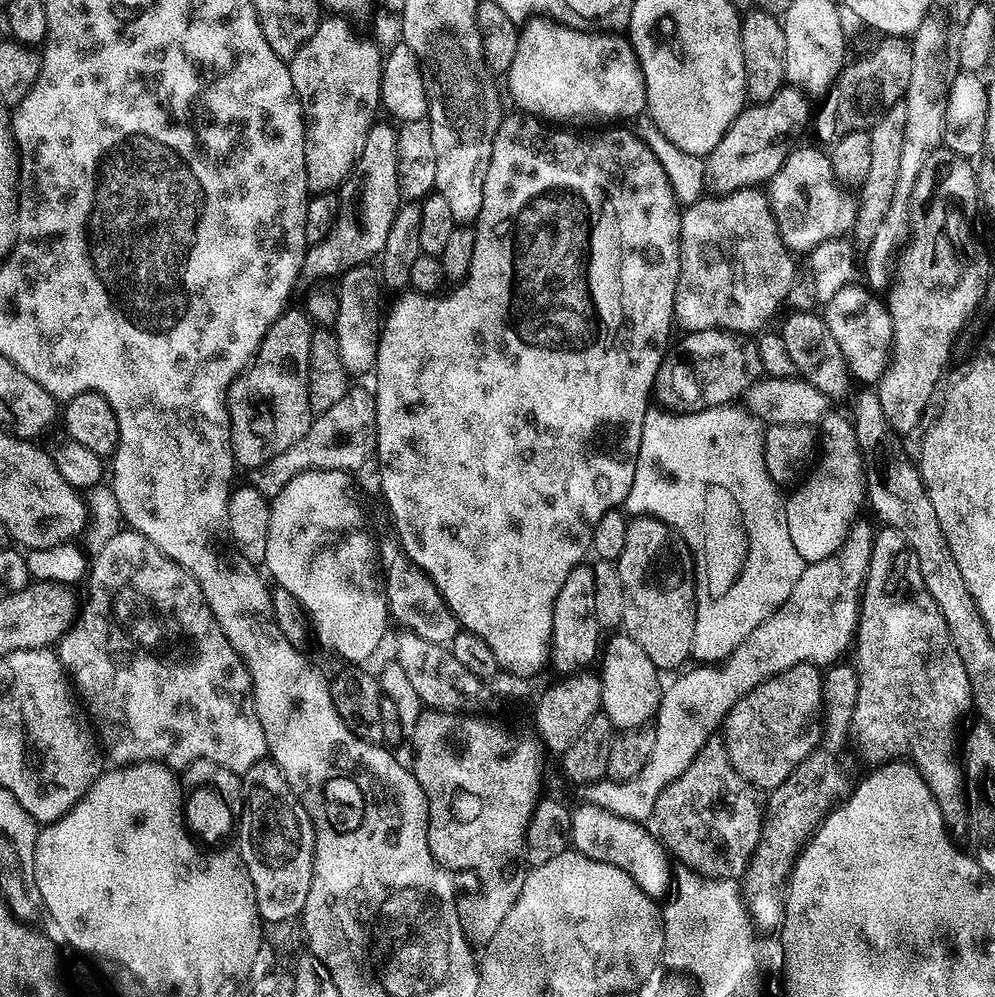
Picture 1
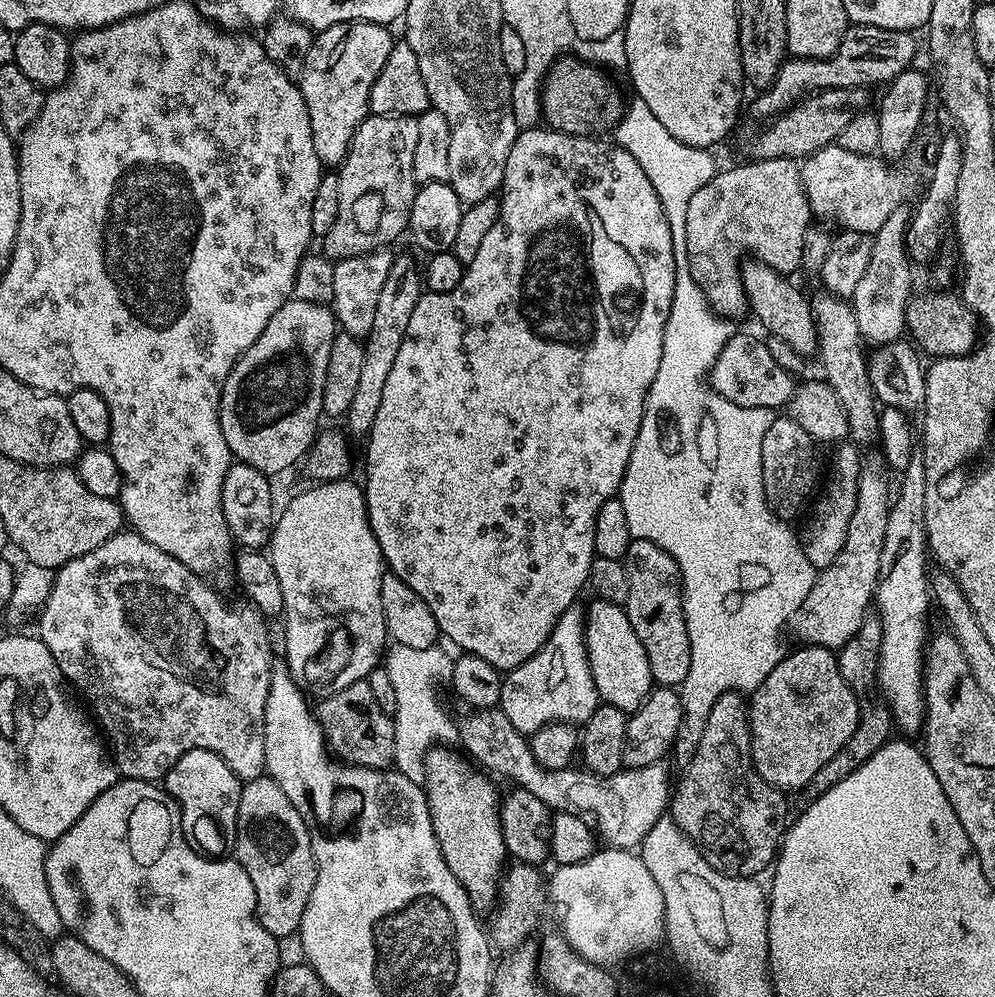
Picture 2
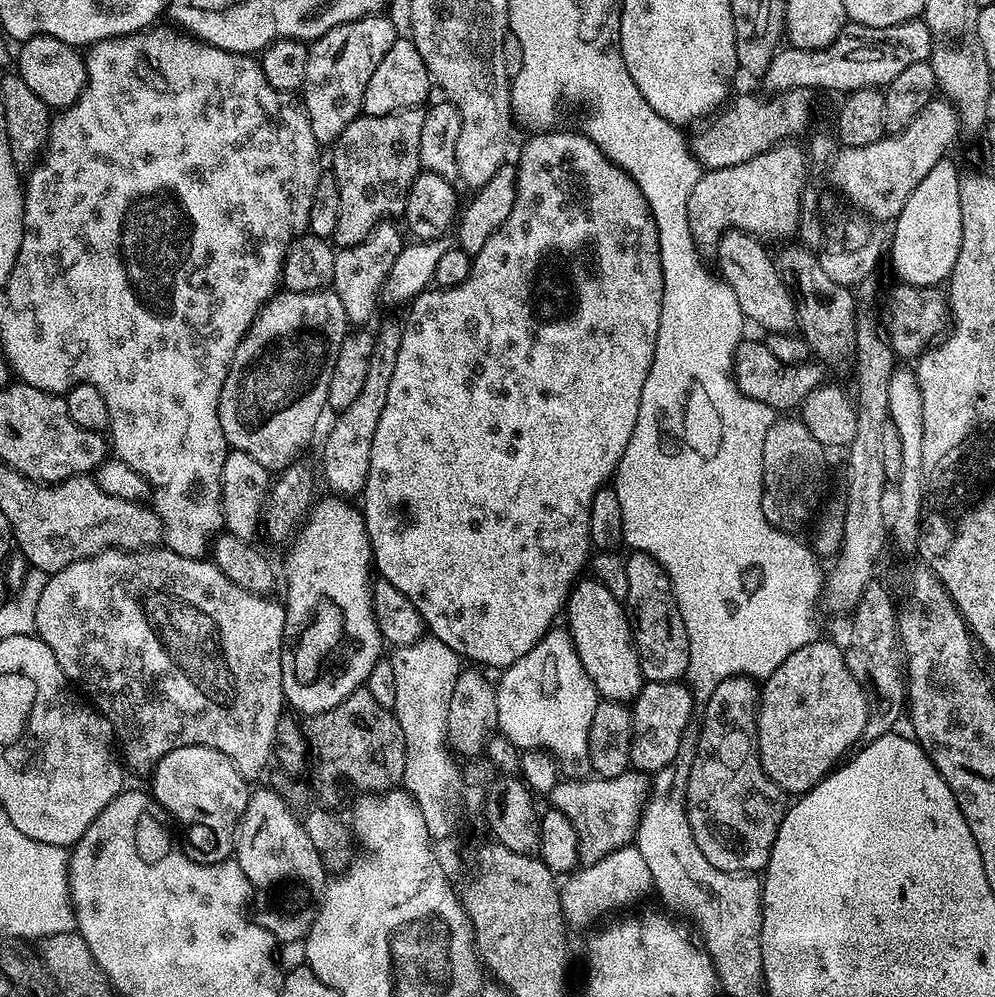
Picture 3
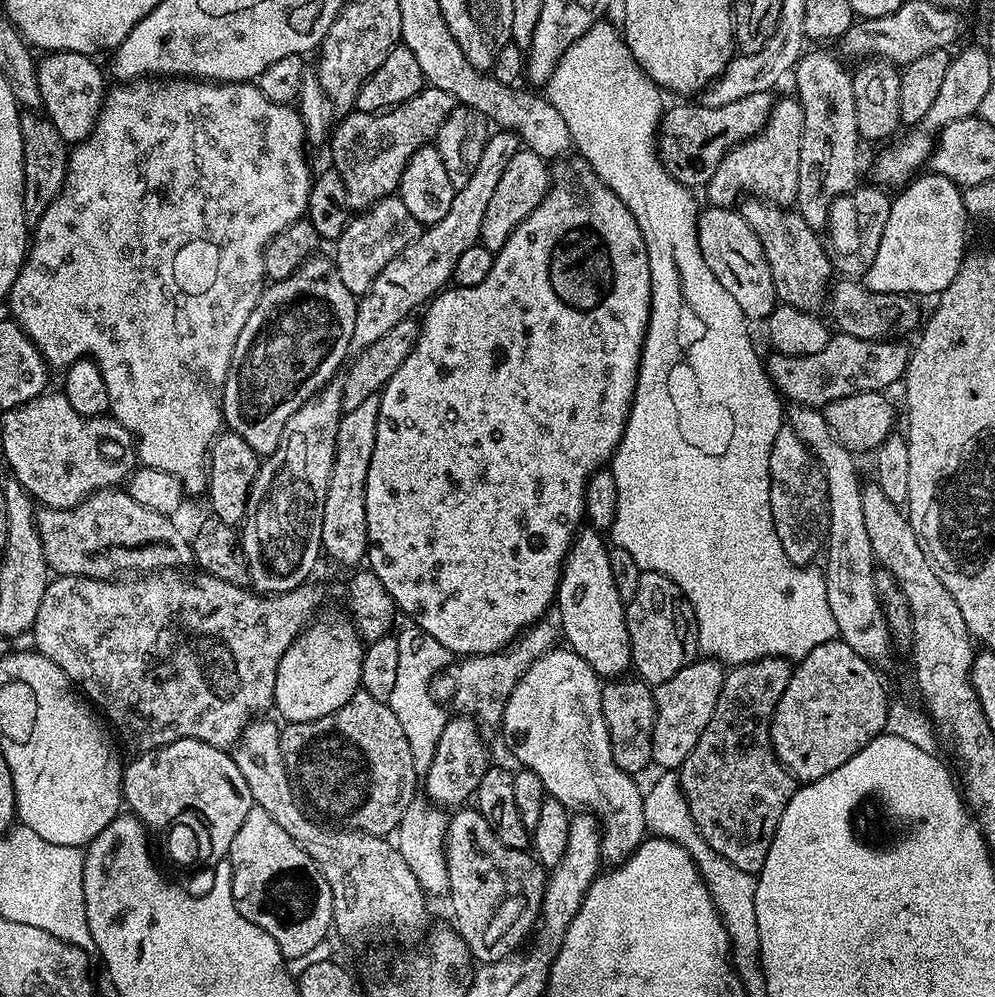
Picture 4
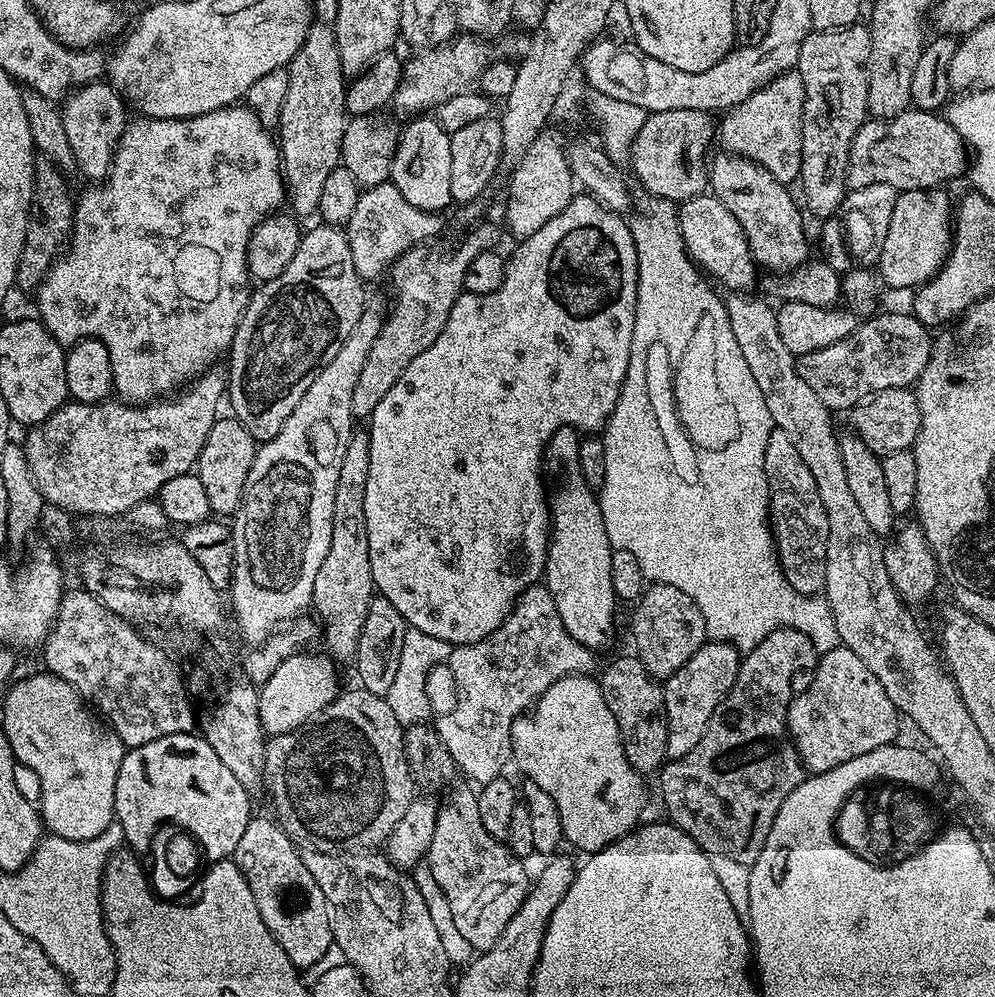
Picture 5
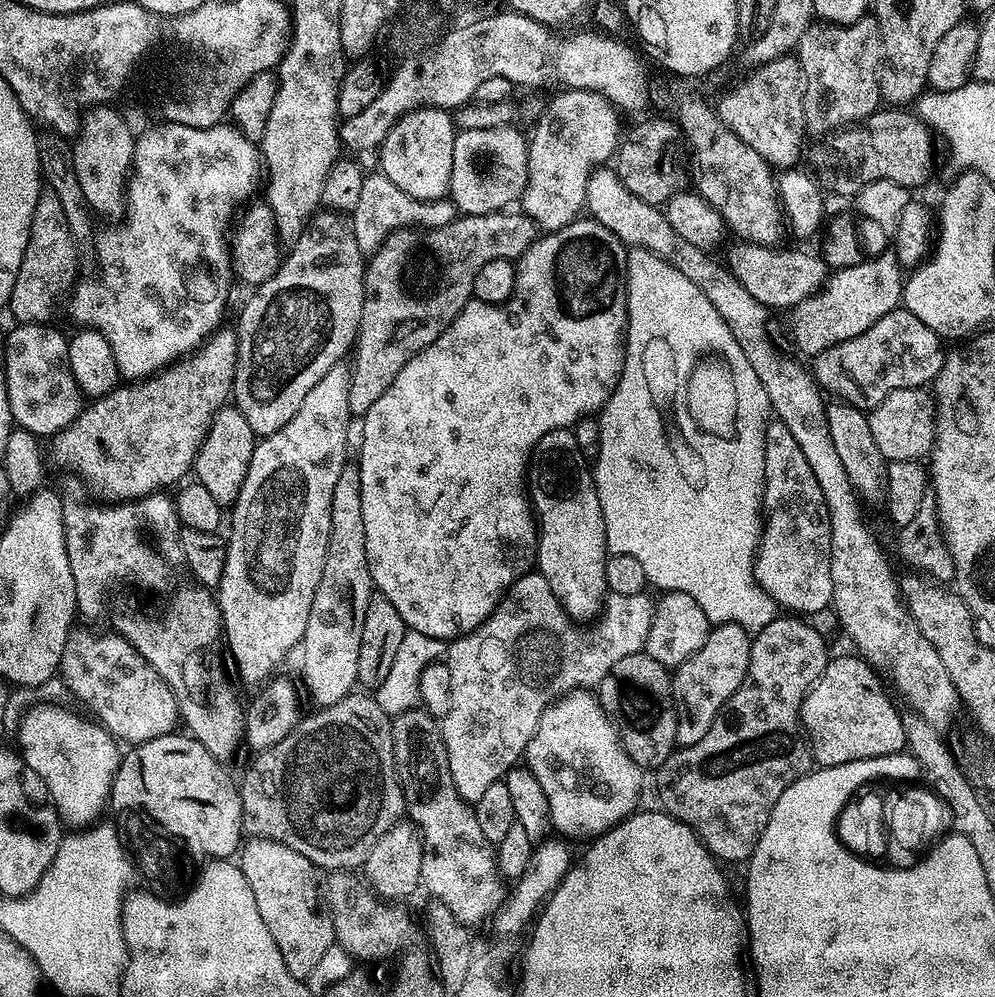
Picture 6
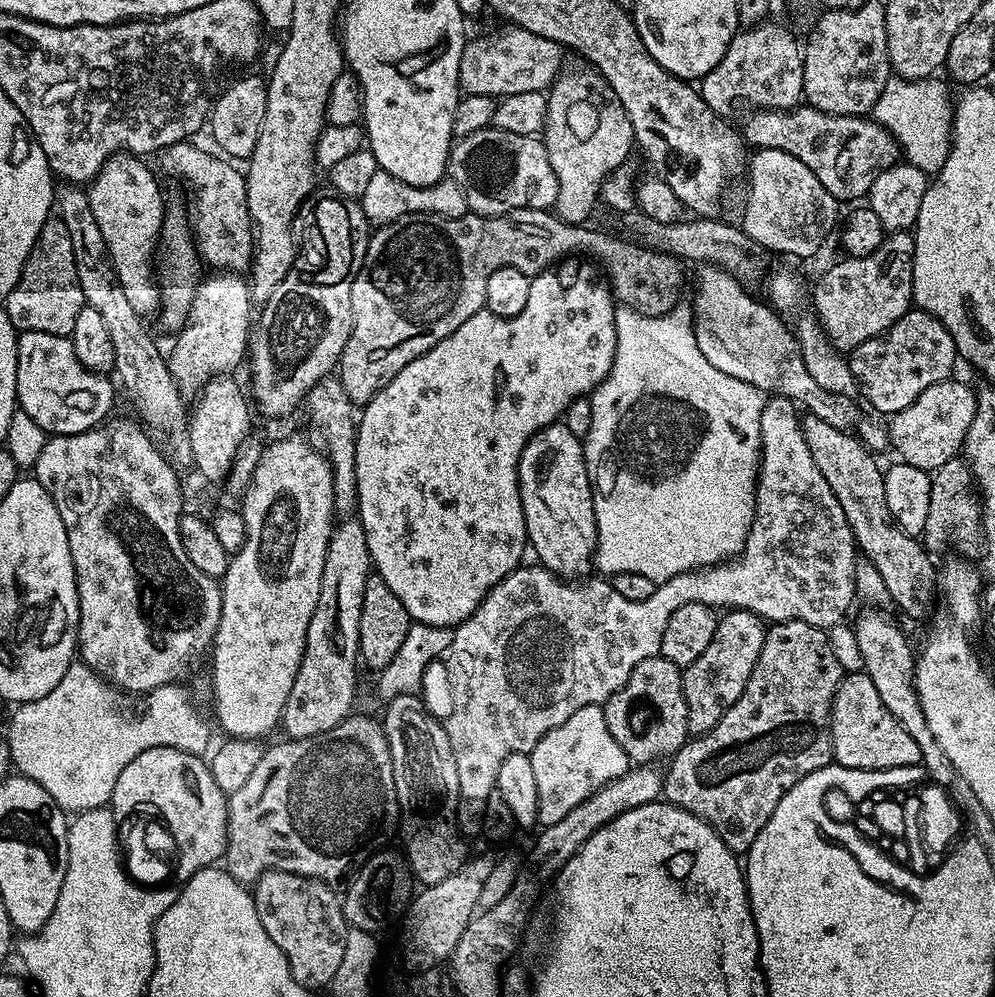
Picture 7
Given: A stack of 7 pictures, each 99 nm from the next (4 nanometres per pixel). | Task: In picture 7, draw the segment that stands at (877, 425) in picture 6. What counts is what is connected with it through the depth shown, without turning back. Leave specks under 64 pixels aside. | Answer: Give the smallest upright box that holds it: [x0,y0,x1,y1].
[888,378,977,474]

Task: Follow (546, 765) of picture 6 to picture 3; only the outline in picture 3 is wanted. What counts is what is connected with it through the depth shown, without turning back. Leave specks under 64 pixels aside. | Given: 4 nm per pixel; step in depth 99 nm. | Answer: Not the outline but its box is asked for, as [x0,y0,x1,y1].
[495,626,653,924]

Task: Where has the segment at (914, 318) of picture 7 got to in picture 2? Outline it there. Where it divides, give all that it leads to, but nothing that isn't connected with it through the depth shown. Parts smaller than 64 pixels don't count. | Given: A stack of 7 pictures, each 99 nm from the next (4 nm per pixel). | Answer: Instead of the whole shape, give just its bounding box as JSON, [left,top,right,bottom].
[710,334,797,410]

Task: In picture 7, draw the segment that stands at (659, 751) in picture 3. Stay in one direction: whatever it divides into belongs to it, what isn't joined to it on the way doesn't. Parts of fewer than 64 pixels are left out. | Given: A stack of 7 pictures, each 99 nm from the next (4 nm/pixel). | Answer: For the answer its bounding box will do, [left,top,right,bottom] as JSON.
[683,611,765,737]

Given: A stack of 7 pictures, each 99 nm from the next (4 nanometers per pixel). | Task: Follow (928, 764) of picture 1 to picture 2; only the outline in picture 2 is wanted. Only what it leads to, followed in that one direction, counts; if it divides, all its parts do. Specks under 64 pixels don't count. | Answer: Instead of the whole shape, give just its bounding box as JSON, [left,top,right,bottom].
[874,451,930,733]

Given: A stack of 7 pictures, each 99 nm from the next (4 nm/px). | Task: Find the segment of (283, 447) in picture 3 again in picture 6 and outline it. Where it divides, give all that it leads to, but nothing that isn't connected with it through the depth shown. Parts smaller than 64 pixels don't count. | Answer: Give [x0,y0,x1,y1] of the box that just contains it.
[232,210,366,438]

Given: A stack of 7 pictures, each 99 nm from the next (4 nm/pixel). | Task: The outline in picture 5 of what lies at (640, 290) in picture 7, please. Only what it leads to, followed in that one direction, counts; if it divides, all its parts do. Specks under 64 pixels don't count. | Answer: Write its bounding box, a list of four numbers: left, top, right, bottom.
[353,223,500,417]

